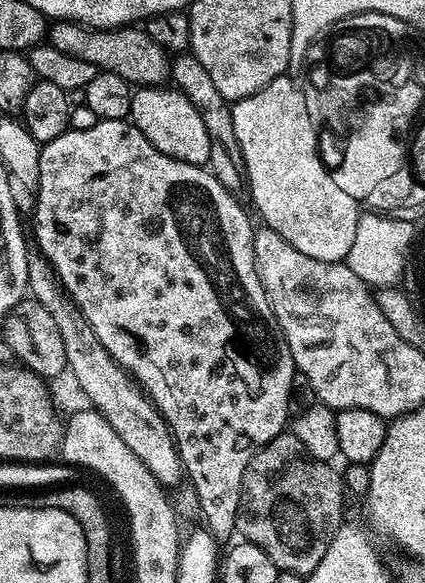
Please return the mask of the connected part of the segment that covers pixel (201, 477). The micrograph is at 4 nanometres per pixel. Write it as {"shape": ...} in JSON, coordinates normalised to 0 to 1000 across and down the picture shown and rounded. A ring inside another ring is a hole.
{"shape":[[[304,204],[294,206],[231,206],[221,209],[214,220],[181,220],[167,218],[151,230],[141,230],[141,237],[122,237],[122,244],[96,249],[96,261],[92,264],[94,274],[94,298],[92,316],[85,328],[85,341],[75,362],[75,374],[80,374],[80,405],[89,410],[85,419],[87,427],[108,439],[122,458],[129,460],[139,473],[141,484],[155,496],[167,513],[181,521],[188,533],[195,535],[198,545],[207,549],[212,559],[226,569],[226,580],[245,590],[245,599],[254,600],[254,607],[285,626],[296,638],[313,645],[327,660],[341,669],[341,674],[360,688],[360,695],[372,702],[372,707],[391,720],[393,731],[400,734],[400,743],[409,751],[412,763],[419,770],[419,782],[428,792],[435,822],[442,823],[445,835],[454,837],[466,854],[466,877],[480,885],[482,907],[499,918],[508,935],[518,940],[539,935],[553,921],[560,897],[560,870],[569,859],[569,822],[574,820],[574,806],[584,799],[584,792],[605,777],[607,770],[624,765],[640,751],[649,751],[668,739],[678,727],[678,715],[685,712],[682,693],[687,695],[685,672],[692,662],[692,645],[696,633],[692,630],[692,616],[682,605],[678,587],[668,580],[664,563],[654,556],[649,539],[635,523],[631,504],[621,497],[621,491],[612,484],[612,470],[602,463],[602,449],[598,448],[598,400],[602,396],[600,386],[588,386],[588,370],[567,357],[562,338],[548,336],[541,328],[527,319],[518,319],[518,312],[508,312],[508,305],[482,286],[445,281],[442,278],[424,278],[414,271],[395,271],[395,264],[376,264],[376,257],[367,257],[367,250],[358,250],[358,244],[348,244],[348,237],[339,237],[339,230],[329,230],[329,223],[320,214],[308,213]]]}

